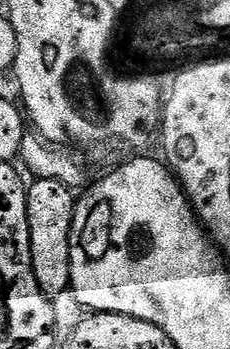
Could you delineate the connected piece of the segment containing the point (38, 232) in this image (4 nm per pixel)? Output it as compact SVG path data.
M55 178L34 179L32 183L28 185L25 194L27 218L31 230L31 266L35 270L35 282L39 282L39 290L43 290L45 296L52 298L70 291L73 282L71 278L71 230L73 229L75 192L63 182L55 182Z

